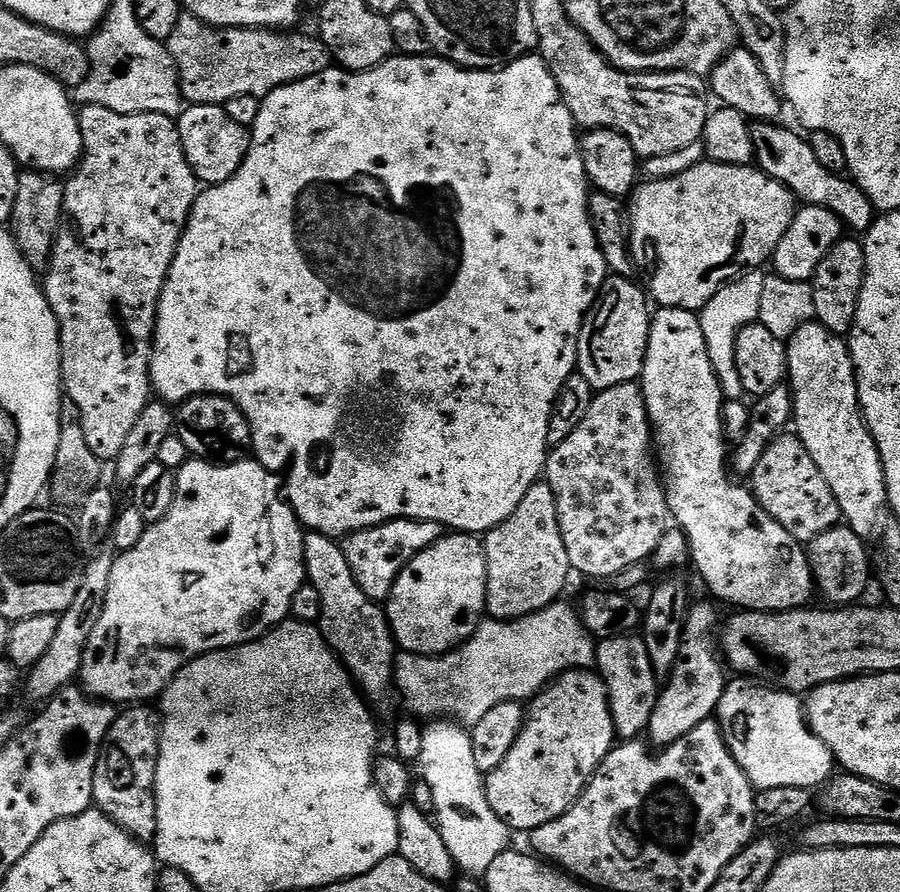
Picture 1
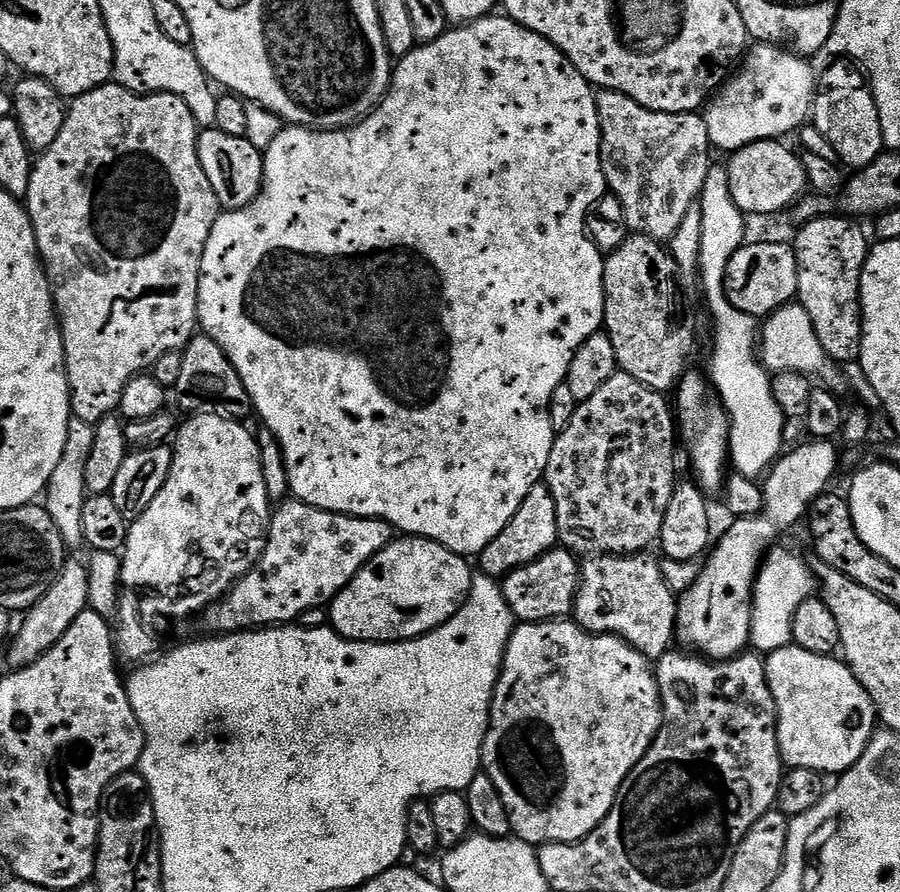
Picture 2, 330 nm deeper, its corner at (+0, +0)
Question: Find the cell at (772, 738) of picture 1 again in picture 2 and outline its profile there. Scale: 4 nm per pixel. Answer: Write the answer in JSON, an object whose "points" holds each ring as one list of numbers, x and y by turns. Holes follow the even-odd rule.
{"points":[[789,646,767,653,764,674,776,703,780,759,788,768,839,774,862,758,877,731,878,717,872,699,843,659]]}

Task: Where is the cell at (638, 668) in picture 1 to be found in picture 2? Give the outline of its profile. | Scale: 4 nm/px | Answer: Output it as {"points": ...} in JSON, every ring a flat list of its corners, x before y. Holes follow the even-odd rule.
{"points":[[648,554,630,556,594,556,585,559,580,573,580,589,576,595,575,623,587,632,620,636,634,650,638,650,650,662,661,660,673,647,676,634,677,593,670,590,666,578,662,578,660,560,651,560]]}

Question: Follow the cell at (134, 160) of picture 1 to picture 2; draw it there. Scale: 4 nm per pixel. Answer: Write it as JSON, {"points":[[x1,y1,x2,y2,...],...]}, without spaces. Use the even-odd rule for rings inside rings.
{"points":[[109,82,103,84,100,88,90,90,86,94,75,97,67,105,68,113,66,114,66,122,62,126,62,130,58,134,58,138,54,138,54,146,44,149,35,157,32,173,30,174,30,186,28,187,28,195,26,197,26,211,32,229,34,230,34,238,36,239,36,250,40,257,40,263,44,266,44,272,48,275,48,285,52,288,52,301,56,304,56,314,60,321,60,330,64,333,64,371,68,374,68,393,72,399,72,414,75,419,82,422,90,422,93,426,102,418,113,415,120,407,120,399,122,398,122,390,126,390,126,382,130,382,141,374,147,373,154,366,154,362,158,362,158,358,162,358,162,354,167,352,178,352,187,346,189,340,198,332,198,321,196,319,196,307,198,306,198,282,200,281,200,259,204,253,206,246,206,238,210,238,210,230,214,226,214,222,220,217,221,206,218,198,214,194,214,190,210,186,210,178,206,178,206,170,202,170,202,162,198,158,198,146,196,138,198,135,198,125,194,114,190,110,190,106,186,106,186,102,182,102,180,96,174,94,166,94,165,92,154,92,151,94,141,94,132,92,128,88,123,88,120,84]]}

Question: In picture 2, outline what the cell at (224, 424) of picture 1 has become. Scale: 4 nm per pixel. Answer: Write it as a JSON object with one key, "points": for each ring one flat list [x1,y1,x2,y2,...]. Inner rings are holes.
{"points":[[203,334,193,336,183,348,182,370,174,392,180,395,180,408,184,414,218,414,220,418,244,422,254,412,252,399,238,370,234,370,234,362,230,362,226,350,222,350,214,338]]}

